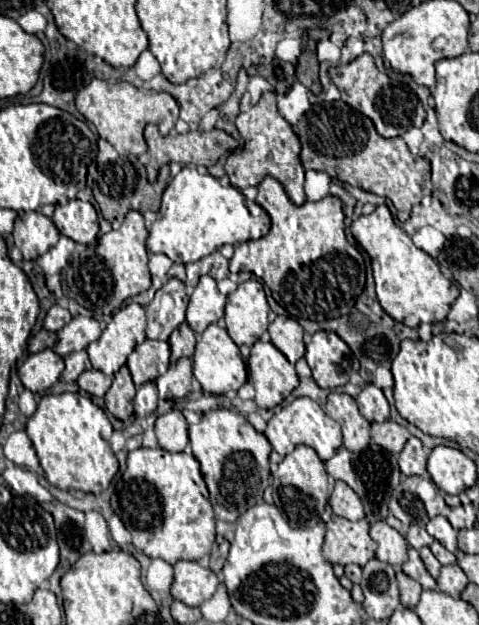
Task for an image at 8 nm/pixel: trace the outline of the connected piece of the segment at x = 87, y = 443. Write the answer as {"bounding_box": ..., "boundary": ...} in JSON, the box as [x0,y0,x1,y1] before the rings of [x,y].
{"bounding_box":[25,392,142,496],"boundary":[[[67,392],[67,394],[59,394],[59,396],[55,396],[55,394],[43,396],[37,406],[37,412],[27,420],[25,432],[27,432],[29,440],[33,442],[39,464],[41,464],[49,484],[53,484],[61,490],[81,490],[81,492],[89,492],[89,494],[97,496],[109,486],[109,482],[113,480],[113,476],[119,470],[116,453],[127,452],[128,455],[130,451],[141,447],[142,436],[137,435],[137,423],[140,427],[139,422],[137,418],[129,420],[129,422],[125,422],[123,429],[116,432],[113,424],[107,418],[106,411],[95,406],[87,394]]]}

